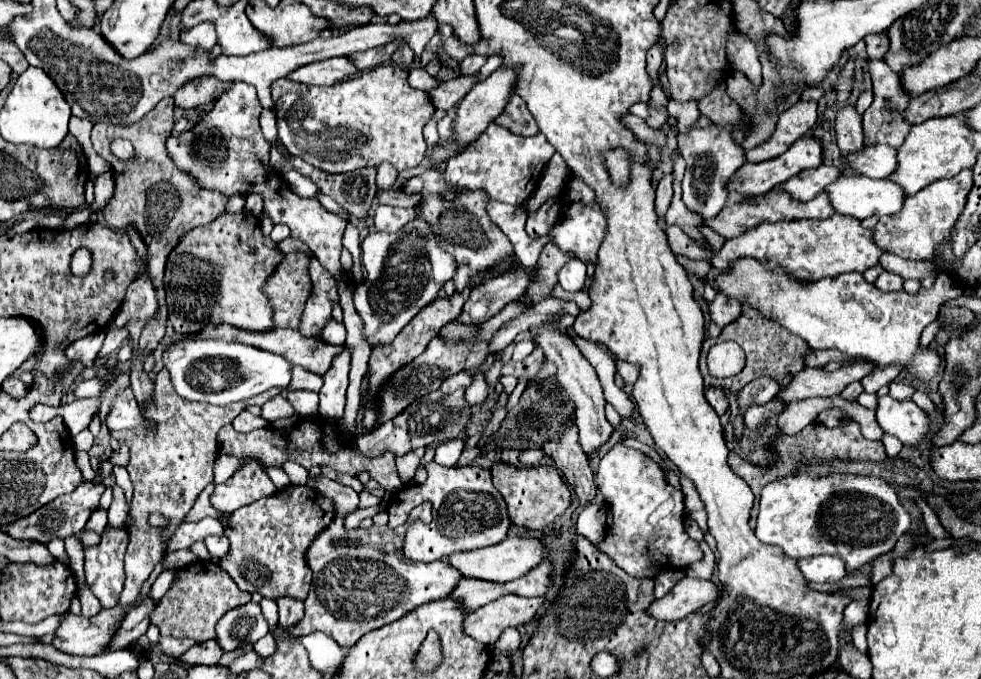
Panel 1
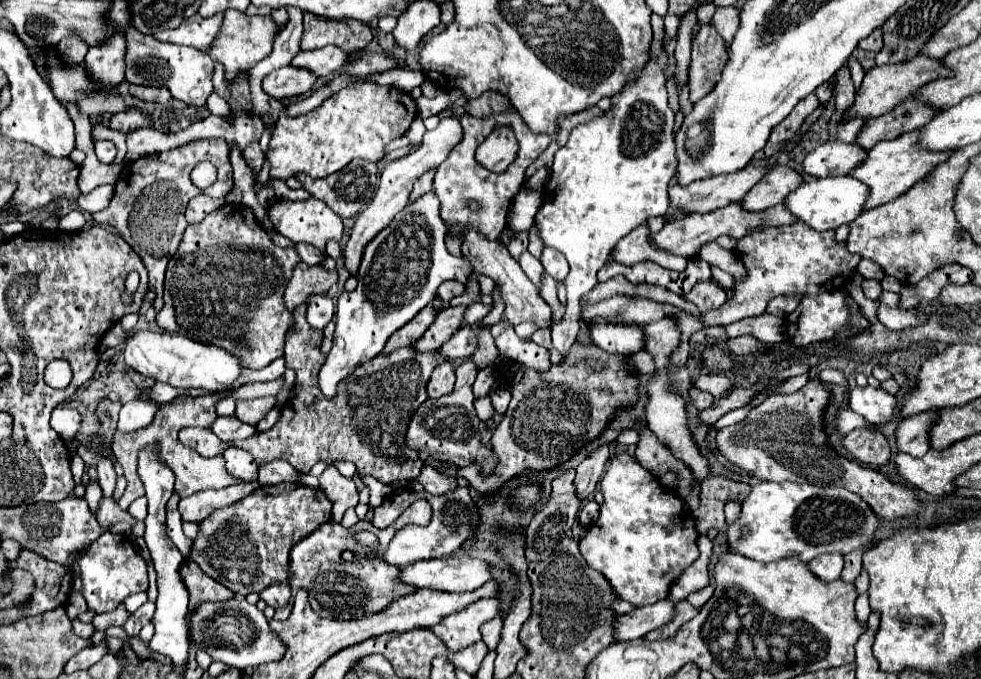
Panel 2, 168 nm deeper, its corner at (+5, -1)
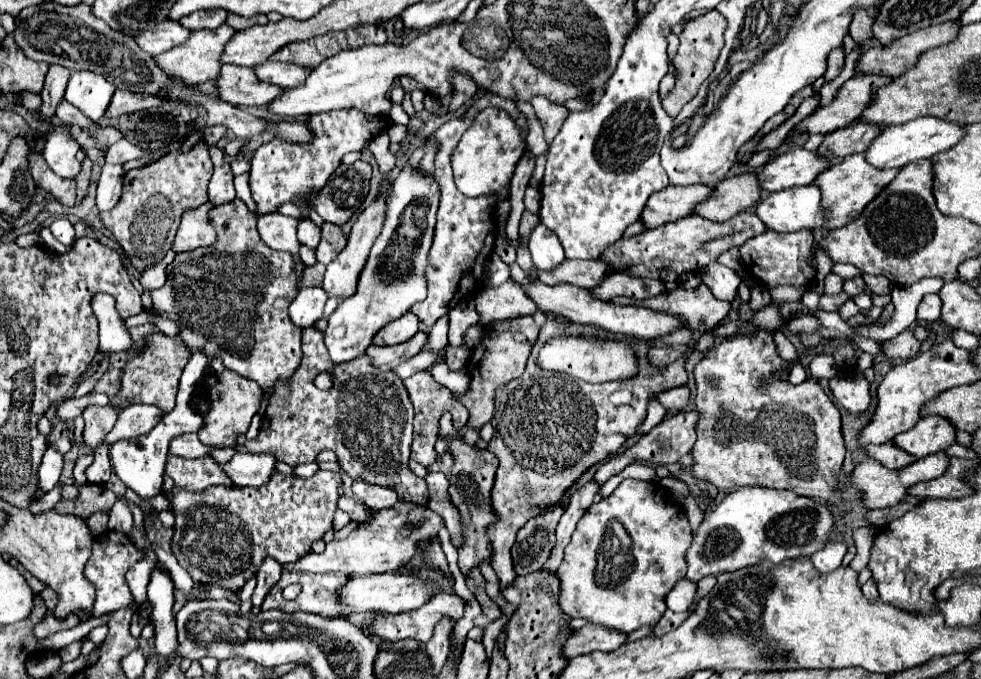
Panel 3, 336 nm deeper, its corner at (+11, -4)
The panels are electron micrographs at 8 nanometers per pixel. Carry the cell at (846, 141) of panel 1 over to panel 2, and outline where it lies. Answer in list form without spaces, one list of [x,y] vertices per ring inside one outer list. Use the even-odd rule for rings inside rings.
[[[842,67],[836,75],[834,75],[834,93],[836,93],[836,111],[834,111],[834,117],[832,121],[828,123],[828,129],[830,133],[836,133],[836,125],[842,123],[842,115],[844,111],[854,103],[854,83],[850,79],[850,69],[848,67]]]

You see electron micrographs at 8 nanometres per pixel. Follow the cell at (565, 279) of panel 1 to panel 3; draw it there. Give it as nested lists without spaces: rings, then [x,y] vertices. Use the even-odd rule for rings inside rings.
[[[538,224],[538,228],[532,232],[528,248],[532,254],[532,262],[538,270],[548,272],[564,262],[564,250],[560,246],[560,240],[552,232],[548,232],[544,224]]]

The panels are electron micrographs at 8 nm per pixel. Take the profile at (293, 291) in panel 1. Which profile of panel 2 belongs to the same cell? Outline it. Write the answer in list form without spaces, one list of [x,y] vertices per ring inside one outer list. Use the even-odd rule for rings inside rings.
[[[298,263],[294,269],[294,275],[286,287],[284,301],[290,311],[294,311],[298,305],[306,301],[312,293],[326,293],[334,283],[338,281],[336,271],[328,271],[322,265],[306,265]]]

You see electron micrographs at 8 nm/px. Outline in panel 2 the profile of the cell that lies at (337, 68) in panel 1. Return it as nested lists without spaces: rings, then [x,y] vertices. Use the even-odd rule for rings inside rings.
[[[292,65],[274,69],[262,79],[262,89],[274,99],[292,99],[310,91],[314,85],[314,75],[304,69],[294,69]]]

